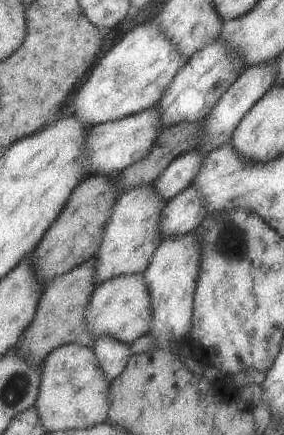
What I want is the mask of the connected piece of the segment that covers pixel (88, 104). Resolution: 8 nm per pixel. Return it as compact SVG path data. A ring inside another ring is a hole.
M157 21L139 25L129 31L119 45L97 59L66 114L73 114L93 127L157 106L187 60Z

